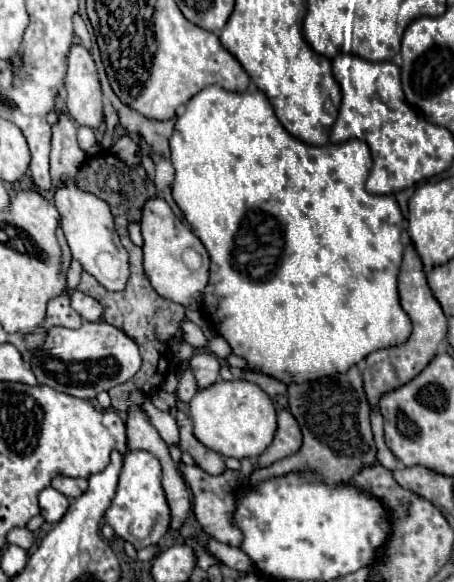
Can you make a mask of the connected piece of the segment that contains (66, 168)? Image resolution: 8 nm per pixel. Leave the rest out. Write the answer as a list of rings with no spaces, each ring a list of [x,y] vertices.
[[[58,114],[58,122],[52,126],[52,154],[50,154],[50,174],[52,184],[60,186],[62,180],[74,178],[86,154],[76,142],[76,122],[68,114]]]

